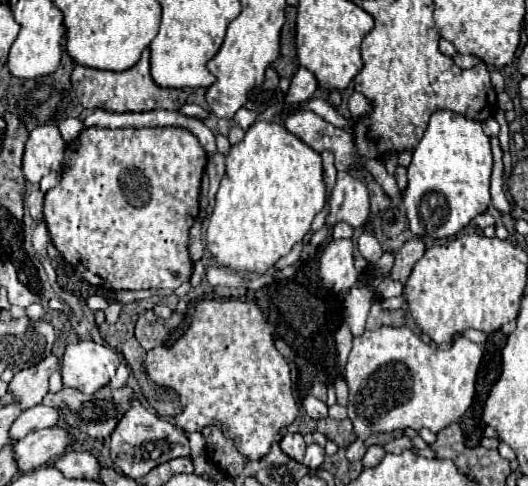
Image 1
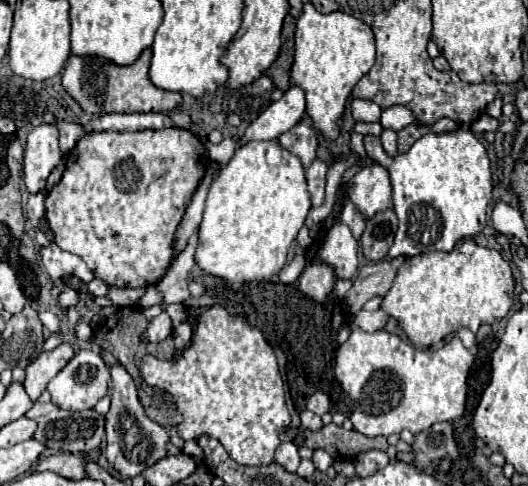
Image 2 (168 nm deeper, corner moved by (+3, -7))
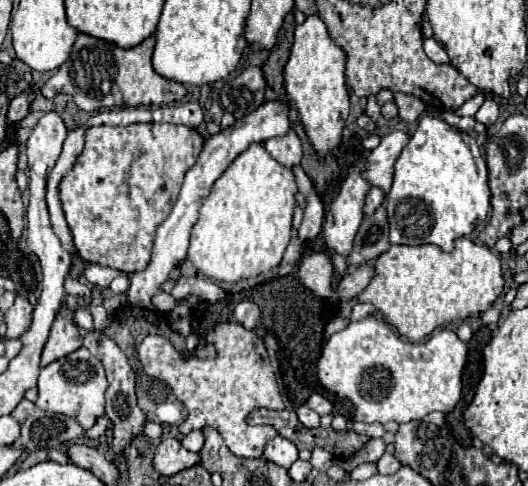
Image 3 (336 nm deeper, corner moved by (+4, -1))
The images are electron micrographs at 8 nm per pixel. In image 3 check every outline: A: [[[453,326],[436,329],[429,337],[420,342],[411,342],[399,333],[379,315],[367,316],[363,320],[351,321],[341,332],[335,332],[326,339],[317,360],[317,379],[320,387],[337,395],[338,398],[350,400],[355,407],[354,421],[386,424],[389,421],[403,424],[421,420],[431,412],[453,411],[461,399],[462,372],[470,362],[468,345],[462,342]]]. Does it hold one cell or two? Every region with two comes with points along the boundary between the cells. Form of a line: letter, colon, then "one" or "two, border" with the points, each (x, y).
A: one

